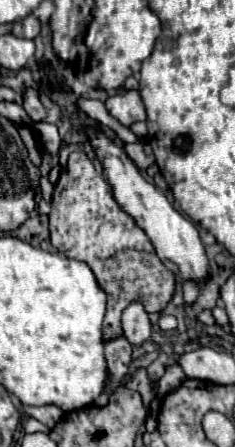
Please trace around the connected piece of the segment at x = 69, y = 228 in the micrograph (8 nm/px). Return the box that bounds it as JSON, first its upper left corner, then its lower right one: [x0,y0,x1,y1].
[50,151,176,341]

